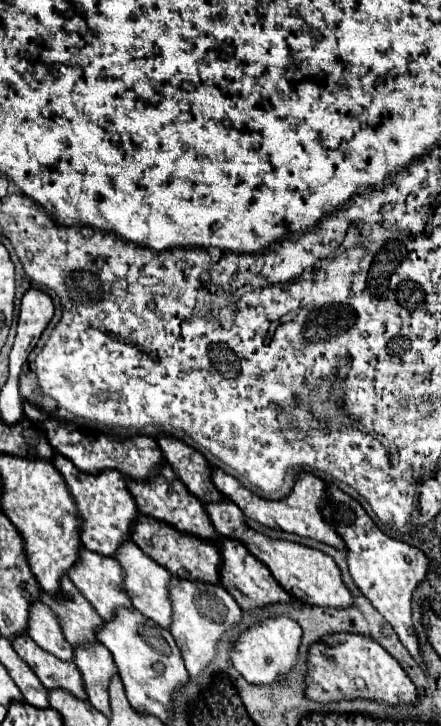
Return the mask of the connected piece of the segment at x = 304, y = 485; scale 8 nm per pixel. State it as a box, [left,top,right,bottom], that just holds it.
[212,468,344,550]

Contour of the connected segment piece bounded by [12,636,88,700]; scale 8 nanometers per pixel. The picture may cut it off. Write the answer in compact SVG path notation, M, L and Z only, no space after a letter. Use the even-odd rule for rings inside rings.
M20 636L12 640L12 646L16 654L34 670L34 674L48 690L62 688L78 700L88 700L84 690L84 680L74 662L64 662L44 652L30 636Z

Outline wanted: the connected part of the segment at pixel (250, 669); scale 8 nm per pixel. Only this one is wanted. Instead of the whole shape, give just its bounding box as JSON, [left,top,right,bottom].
[232,616,302,686]

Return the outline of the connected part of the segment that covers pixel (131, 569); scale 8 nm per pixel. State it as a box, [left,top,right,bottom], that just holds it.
[116,540,172,630]

